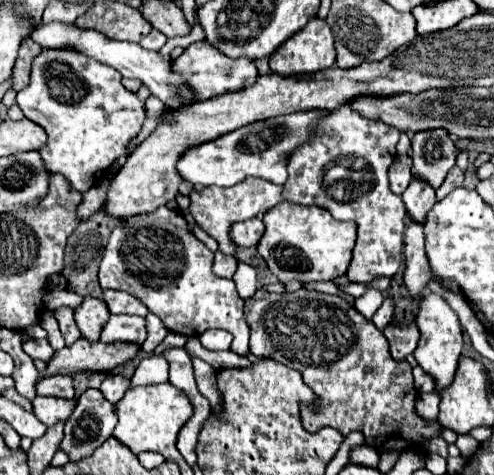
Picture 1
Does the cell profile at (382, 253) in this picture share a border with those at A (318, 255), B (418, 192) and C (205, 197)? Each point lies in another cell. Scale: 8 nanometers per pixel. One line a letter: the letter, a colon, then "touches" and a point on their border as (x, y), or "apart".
A: touches (335, 218)
B: touches (404, 205)
C: touches (282, 193)

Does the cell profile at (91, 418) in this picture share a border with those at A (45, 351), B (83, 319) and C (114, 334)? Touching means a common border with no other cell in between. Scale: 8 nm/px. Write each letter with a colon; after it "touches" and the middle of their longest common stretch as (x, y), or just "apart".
A: apart
B: apart
C: apart

